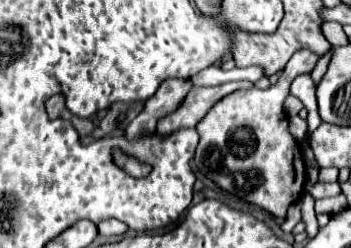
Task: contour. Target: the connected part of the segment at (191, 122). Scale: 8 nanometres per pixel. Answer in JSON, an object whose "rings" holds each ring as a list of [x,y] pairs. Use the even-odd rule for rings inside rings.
{"rings":[[[245,81],[225,83],[219,87],[191,87],[185,103],[175,113],[171,113],[159,121],[159,125],[157,125],[159,137],[167,137],[177,129],[195,127],[219,99],[223,99],[225,95],[229,95],[237,89],[247,89],[247,87],[249,85],[245,85]]]}

